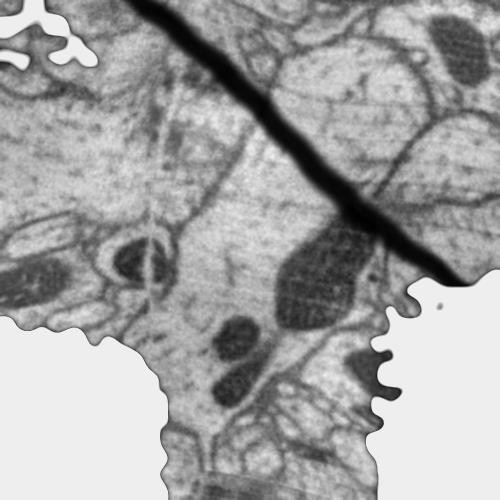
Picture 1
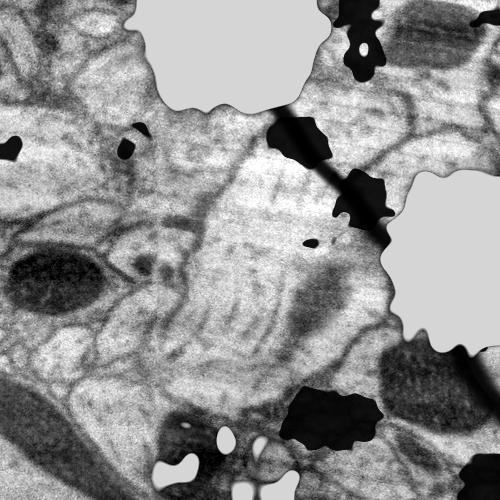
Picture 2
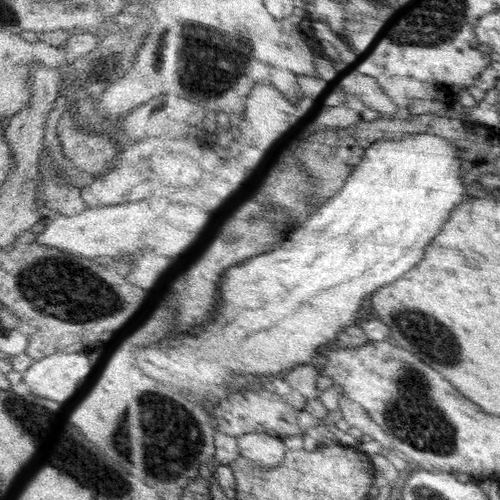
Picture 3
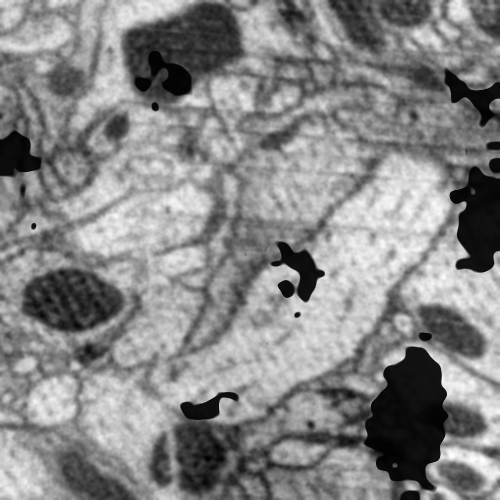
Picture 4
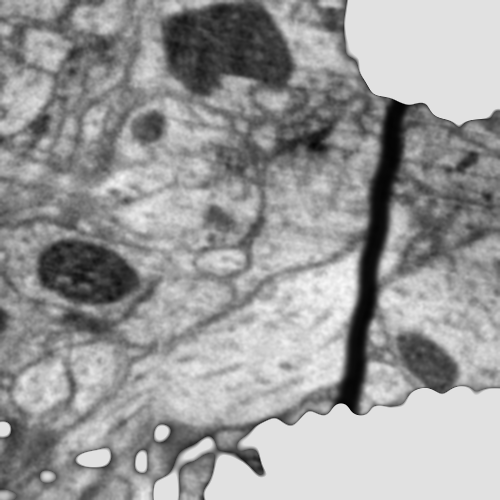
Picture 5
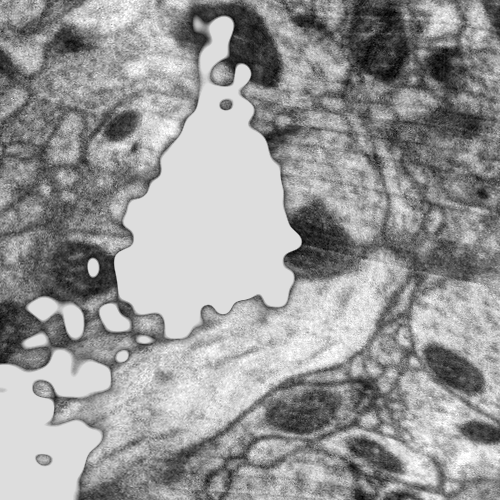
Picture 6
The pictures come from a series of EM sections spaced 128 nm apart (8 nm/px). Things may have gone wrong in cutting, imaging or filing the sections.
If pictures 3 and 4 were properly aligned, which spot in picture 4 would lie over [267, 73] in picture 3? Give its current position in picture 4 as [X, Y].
[234, 62]

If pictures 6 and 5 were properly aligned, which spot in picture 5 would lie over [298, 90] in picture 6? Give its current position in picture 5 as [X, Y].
[317, 87]

